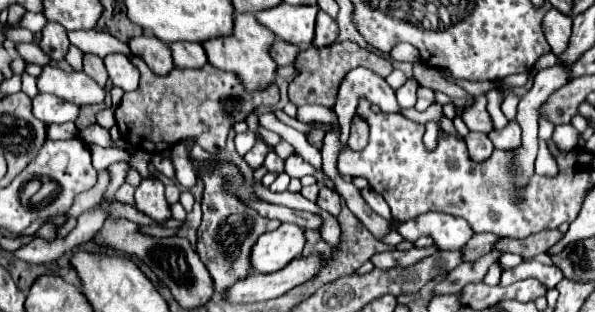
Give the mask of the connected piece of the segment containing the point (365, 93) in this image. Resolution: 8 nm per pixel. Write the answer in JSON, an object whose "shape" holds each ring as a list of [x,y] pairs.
{"shape":[[[356,67],[350,71],[338,91],[338,101],[336,101],[336,115],[338,123],[342,127],[342,145],[346,143],[348,131],[350,131],[350,119],[354,117],[360,99],[370,99],[370,103],[378,105],[384,113],[400,113],[400,105],[396,101],[394,89],[376,73],[364,67]]]}

